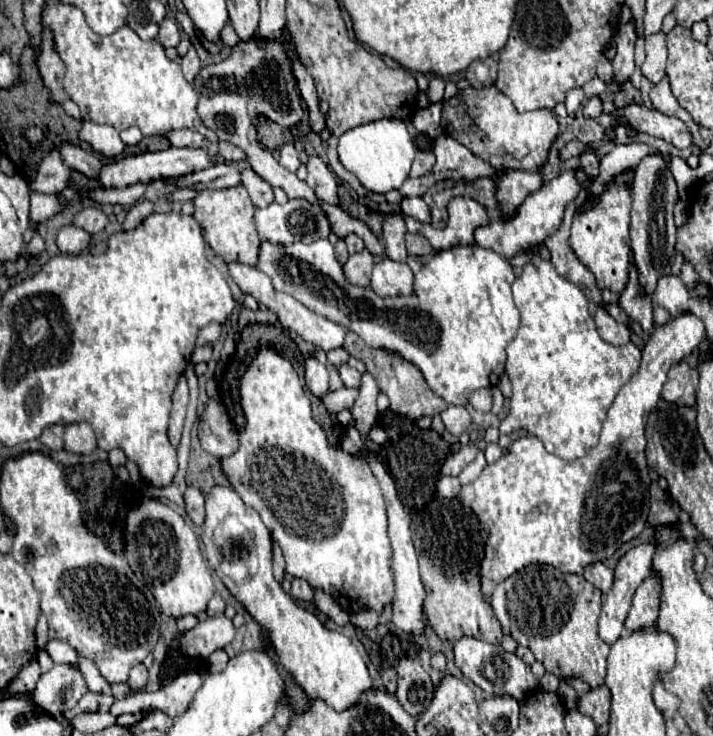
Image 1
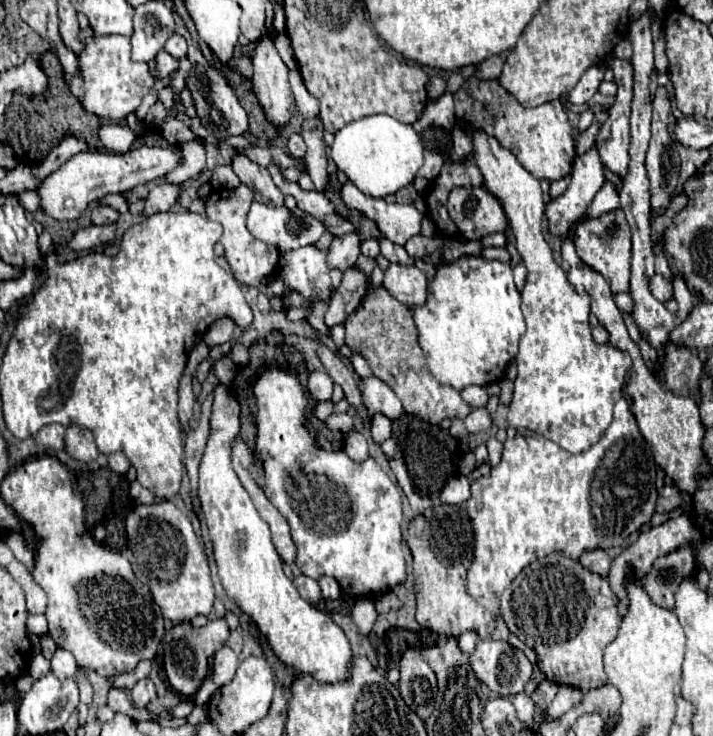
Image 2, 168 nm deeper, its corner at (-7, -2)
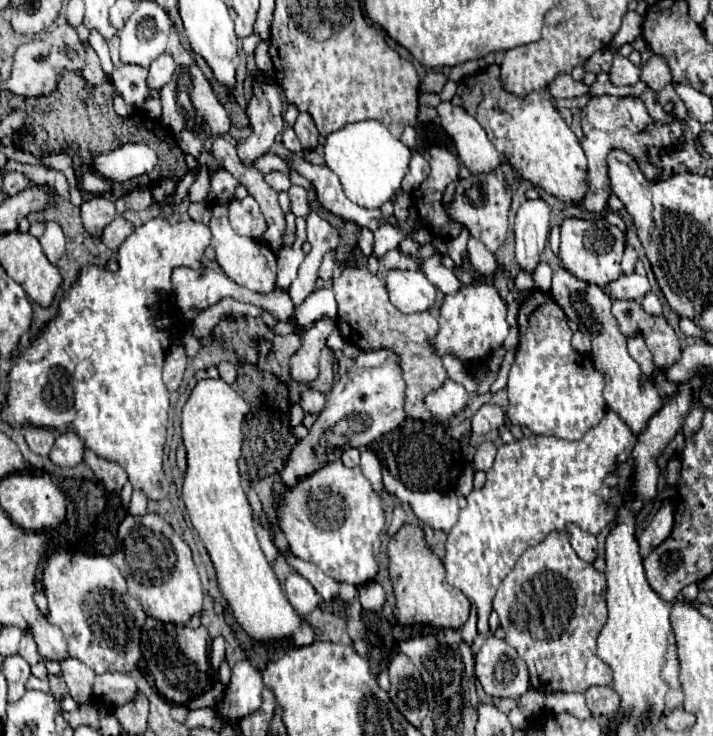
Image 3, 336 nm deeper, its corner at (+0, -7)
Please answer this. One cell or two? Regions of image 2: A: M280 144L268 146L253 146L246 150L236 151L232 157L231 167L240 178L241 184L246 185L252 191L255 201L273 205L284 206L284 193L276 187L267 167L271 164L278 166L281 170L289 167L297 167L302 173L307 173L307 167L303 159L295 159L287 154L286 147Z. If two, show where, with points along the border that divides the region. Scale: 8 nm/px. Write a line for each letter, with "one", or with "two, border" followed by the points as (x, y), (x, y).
A: two, border (239, 151), (253, 160), (266, 168)

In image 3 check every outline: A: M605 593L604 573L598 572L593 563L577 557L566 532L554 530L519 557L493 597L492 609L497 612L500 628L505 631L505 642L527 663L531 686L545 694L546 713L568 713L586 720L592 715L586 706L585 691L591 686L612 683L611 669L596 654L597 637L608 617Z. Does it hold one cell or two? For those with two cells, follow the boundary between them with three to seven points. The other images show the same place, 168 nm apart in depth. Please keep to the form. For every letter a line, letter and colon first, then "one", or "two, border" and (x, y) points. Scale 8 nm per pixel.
A: two, border (583, 693), (550, 691), (545, 695)

